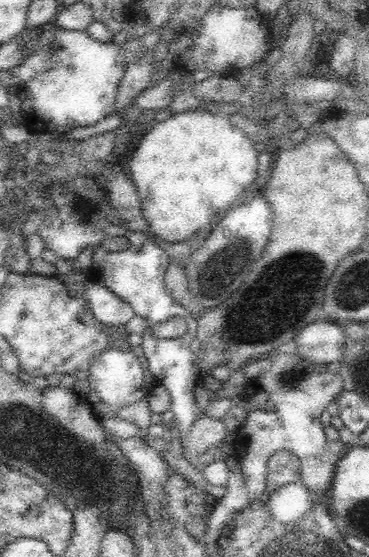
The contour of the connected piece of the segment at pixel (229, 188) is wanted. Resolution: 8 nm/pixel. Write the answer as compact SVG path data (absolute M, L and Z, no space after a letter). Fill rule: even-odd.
M199 108L194 112L173 114L168 120L155 124L136 148L130 160L129 177L136 185L142 215L150 231L158 238L173 243L202 233L208 236L230 207L238 206L236 202L255 183L259 171L259 153L254 149L256 142L242 129L232 125L229 117Z

